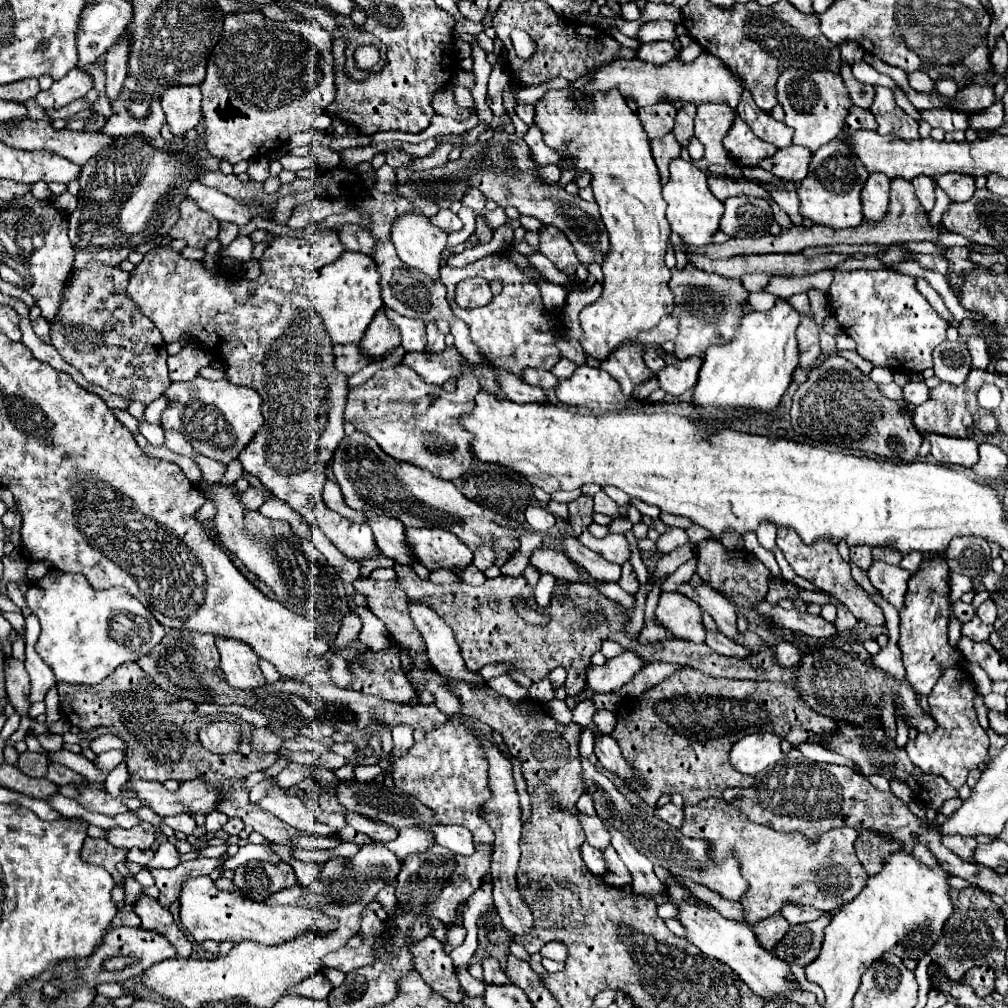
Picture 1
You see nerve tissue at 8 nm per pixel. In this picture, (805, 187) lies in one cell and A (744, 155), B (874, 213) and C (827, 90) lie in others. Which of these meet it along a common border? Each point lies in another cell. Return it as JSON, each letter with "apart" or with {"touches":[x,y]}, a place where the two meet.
{"A":"apart","B":{"touches":[859,196]},"C":{"touches":[825,144]}}

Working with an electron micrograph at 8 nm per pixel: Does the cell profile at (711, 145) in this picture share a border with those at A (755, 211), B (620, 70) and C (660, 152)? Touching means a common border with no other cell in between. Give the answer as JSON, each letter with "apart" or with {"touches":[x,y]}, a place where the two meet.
{"A":"apart","B":{"touches":[718,103]},"C":"apart"}

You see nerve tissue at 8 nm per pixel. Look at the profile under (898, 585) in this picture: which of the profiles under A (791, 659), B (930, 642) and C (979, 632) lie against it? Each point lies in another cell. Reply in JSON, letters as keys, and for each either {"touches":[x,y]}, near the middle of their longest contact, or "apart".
{"A":"apart","B":{"touches":[905,593]},"C":"apart"}

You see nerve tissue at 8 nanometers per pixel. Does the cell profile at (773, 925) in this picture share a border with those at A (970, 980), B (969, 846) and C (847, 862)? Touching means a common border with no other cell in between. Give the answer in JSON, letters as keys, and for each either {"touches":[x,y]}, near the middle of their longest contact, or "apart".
{"A":"apart","B":"apart","C":{"touches":[765,918]}}

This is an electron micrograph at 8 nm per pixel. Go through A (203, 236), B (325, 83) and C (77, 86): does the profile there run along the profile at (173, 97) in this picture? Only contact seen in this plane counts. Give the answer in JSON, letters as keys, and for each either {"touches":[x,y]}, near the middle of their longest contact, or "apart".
{"A":"apart","B":{"touches":[201,100]},"C":"apart"}

